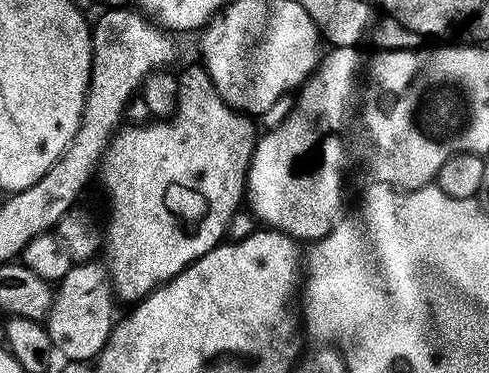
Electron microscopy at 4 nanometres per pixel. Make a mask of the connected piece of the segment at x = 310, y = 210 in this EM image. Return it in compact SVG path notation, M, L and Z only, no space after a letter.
M331 47L329 51L327 56L325 53L321 57L314 75L297 93L298 105L287 114L286 121L267 136L257 137L250 172L246 175L245 199L249 211L259 221L262 219L267 229L293 236L299 242L323 240L347 215L348 205L342 200L342 172L346 172L346 168L358 168L358 156L354 156L358 144L350 144L350 128L346 128L346 104L350 104L350 72L354 72L354 56L350 56L350 48Z

